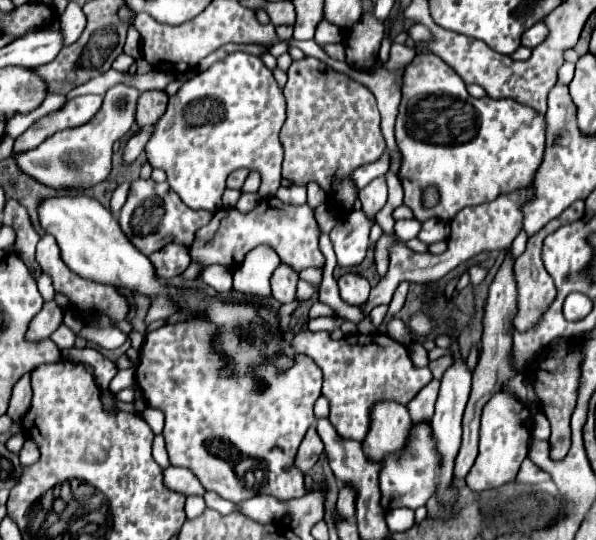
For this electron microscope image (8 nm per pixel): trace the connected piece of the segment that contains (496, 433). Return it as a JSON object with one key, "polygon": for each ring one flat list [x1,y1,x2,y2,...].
{"polygon":[[497,392,491,396,491,400,483,406,481,414,481,426,479,426,479,456,473,464,470,477,466,477,467,486,473,492,499,488,503,484,513,483,519,471,523,458,527,456,527,440,531,438,531,412,529,408,505,394]]}

